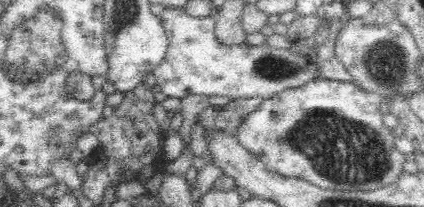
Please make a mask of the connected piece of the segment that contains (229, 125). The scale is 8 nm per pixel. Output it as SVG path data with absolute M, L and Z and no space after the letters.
M254 95L253 97L232 99L225 107L214 108L214 106L208 106L202 113L200 120L206 130L208 128L216 128L234 136L236 128L244 120L244 116L248 112L258 110L263 100L264 97L262 95Z

